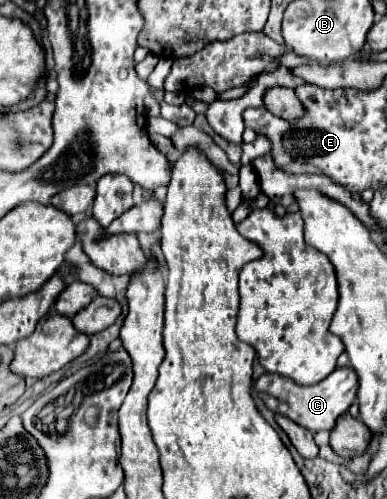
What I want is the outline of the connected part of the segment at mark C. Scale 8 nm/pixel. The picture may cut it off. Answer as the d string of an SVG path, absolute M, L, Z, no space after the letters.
M336 367L324 381L316 385L296 385L290 379L284 379L280 375L266 373L254 383L254 391L260 393L264 403L280 415L286 415L294 423L310 429L310 431L332 431L336 419L350 409L350 405L356 401L358 393L358 375L352 367Z

